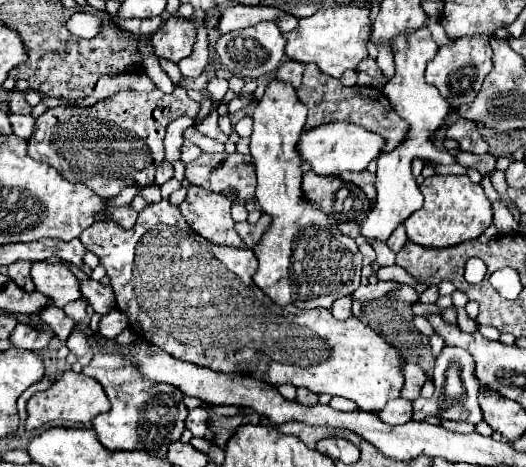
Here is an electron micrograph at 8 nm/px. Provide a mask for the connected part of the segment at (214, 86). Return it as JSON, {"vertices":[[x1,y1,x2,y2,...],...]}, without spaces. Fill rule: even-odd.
{"vertices":[[211,78,209,84,207,84,207,90,213,94,213,100,215,100,215,102,221,102,223,96,225,96,225,92,229,90,229,86,227,86,227,80]]}

